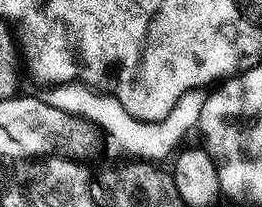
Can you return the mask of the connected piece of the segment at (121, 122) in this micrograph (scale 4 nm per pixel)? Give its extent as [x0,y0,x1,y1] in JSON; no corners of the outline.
[76,88,208,163]

